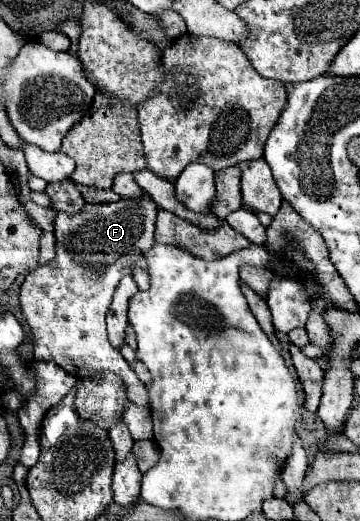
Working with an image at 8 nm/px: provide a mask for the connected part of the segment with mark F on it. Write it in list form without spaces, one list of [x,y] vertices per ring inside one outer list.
[[[145,193],[139,199],[119,199],[113,203],[87,203],[81,213],[77,215],[67,215],[67,213],[57,213],[55,219],[55,237],[57,237],[57,257],[55,257],[55,267],[41,265],[33,273],[29,273],[21,285],[19,291],[19,305],[21,313],[31,329],[33,335],[33,345],[35,345],[35,359],[53,359],[57,365],[61,365],[69,375],[81,379],[87,377],[89,373],[103,373],[103,371],[113,371],[117,373],[125,385],[127,385],[127,397],[131,403],[137,407],[147,407],[149,405],[149,393],[147,387],[139,381],[131,365],[123,359],[123,355],[109,345],[107,331],[105,331],[105,315],[111,305],[115,287],[119,285],[121,277],[131,275],[135,261],[147,253],[155,239],[155,217],[157,217],[157,203]]]

